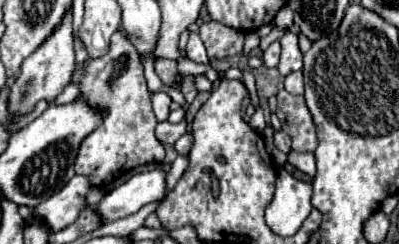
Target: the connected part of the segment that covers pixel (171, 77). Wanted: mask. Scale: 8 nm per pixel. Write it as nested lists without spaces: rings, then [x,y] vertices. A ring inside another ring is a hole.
[[[157,58],[157,60],[155,60],[155,72],[157,72],[157,76],[159,76],[165,84],[169,84],[169,86],[175,84],[175,60]]]

